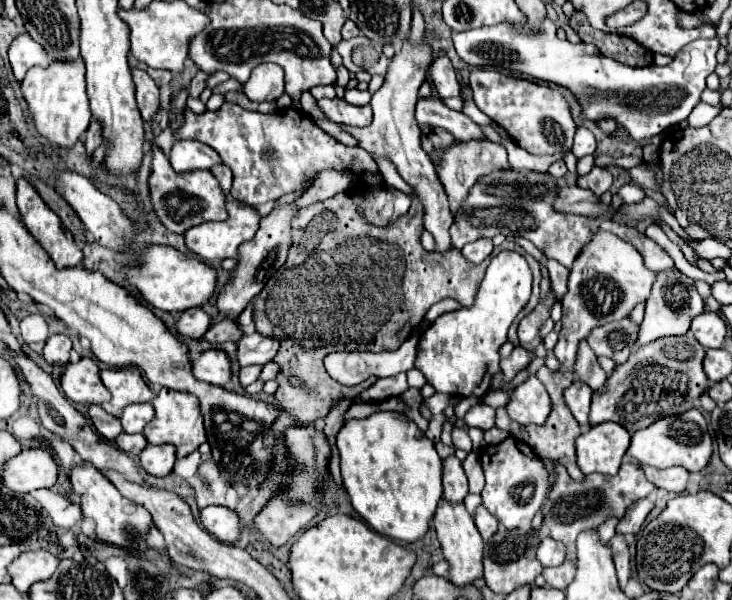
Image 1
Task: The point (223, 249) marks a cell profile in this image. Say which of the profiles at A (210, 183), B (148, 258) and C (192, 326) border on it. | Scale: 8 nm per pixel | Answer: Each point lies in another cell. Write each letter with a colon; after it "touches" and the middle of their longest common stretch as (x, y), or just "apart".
A: touches (213, 220)
B: touches (201, 258)
C: apart

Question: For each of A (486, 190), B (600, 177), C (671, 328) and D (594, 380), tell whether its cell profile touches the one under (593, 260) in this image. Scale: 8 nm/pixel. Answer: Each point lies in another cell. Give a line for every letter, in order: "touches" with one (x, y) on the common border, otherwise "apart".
A: touches (621, 239)
B: apart
C: touches (651, 288)
D: touches (575, 354)

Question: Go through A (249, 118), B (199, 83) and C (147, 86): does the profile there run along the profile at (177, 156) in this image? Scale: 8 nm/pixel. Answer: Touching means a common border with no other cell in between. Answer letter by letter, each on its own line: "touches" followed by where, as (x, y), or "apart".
A: touches (203, 143)
B: apart
C: apart

